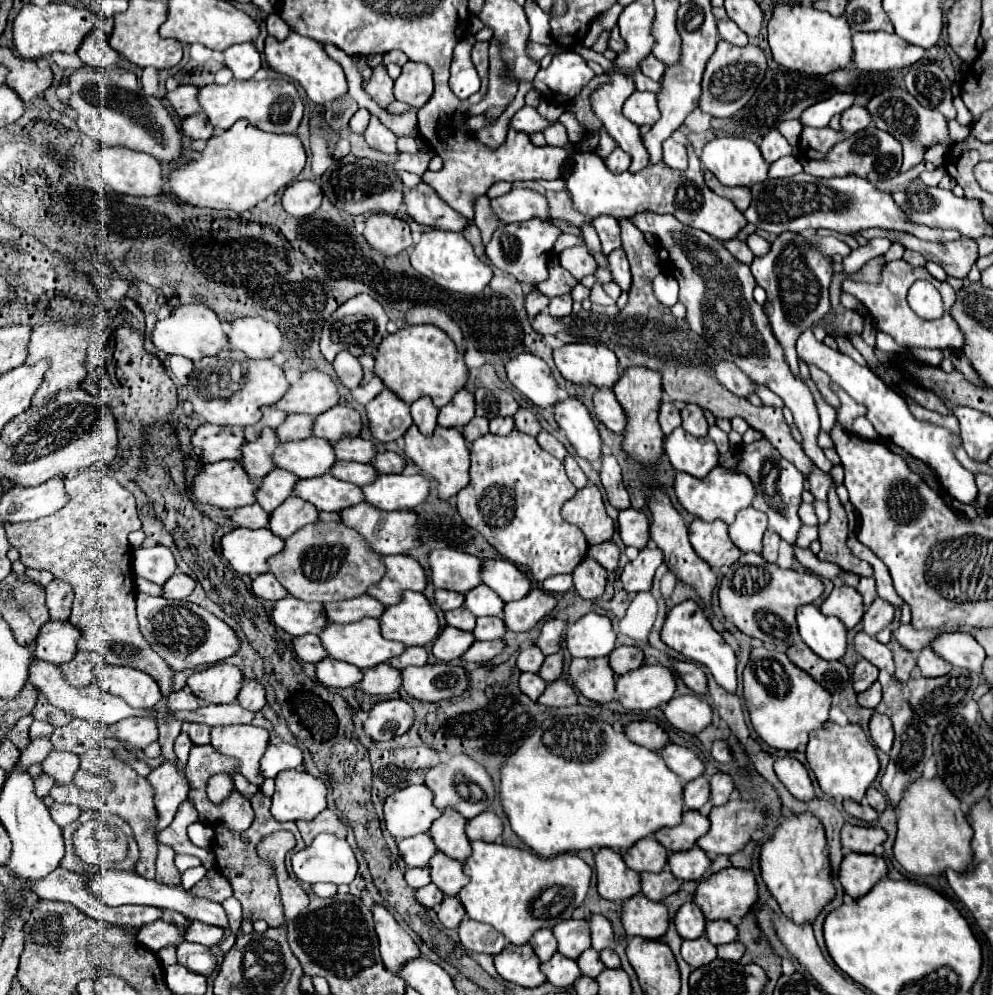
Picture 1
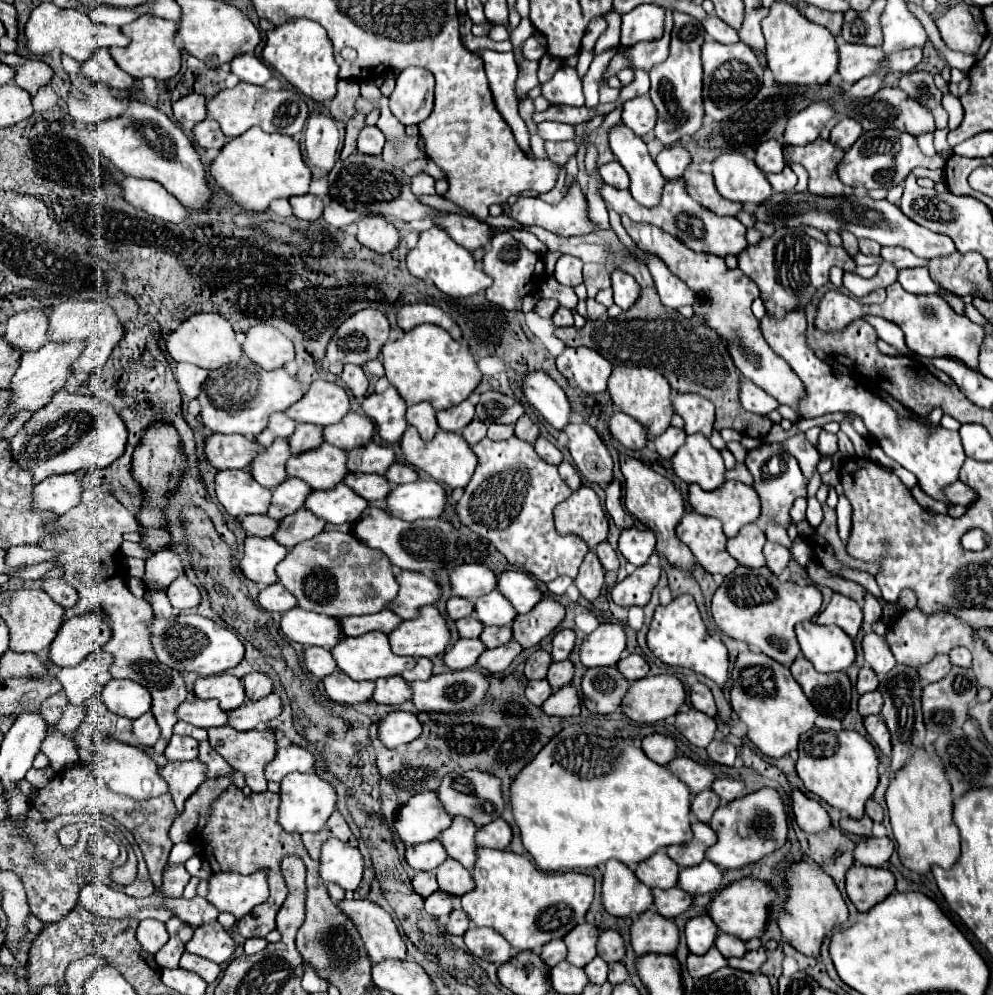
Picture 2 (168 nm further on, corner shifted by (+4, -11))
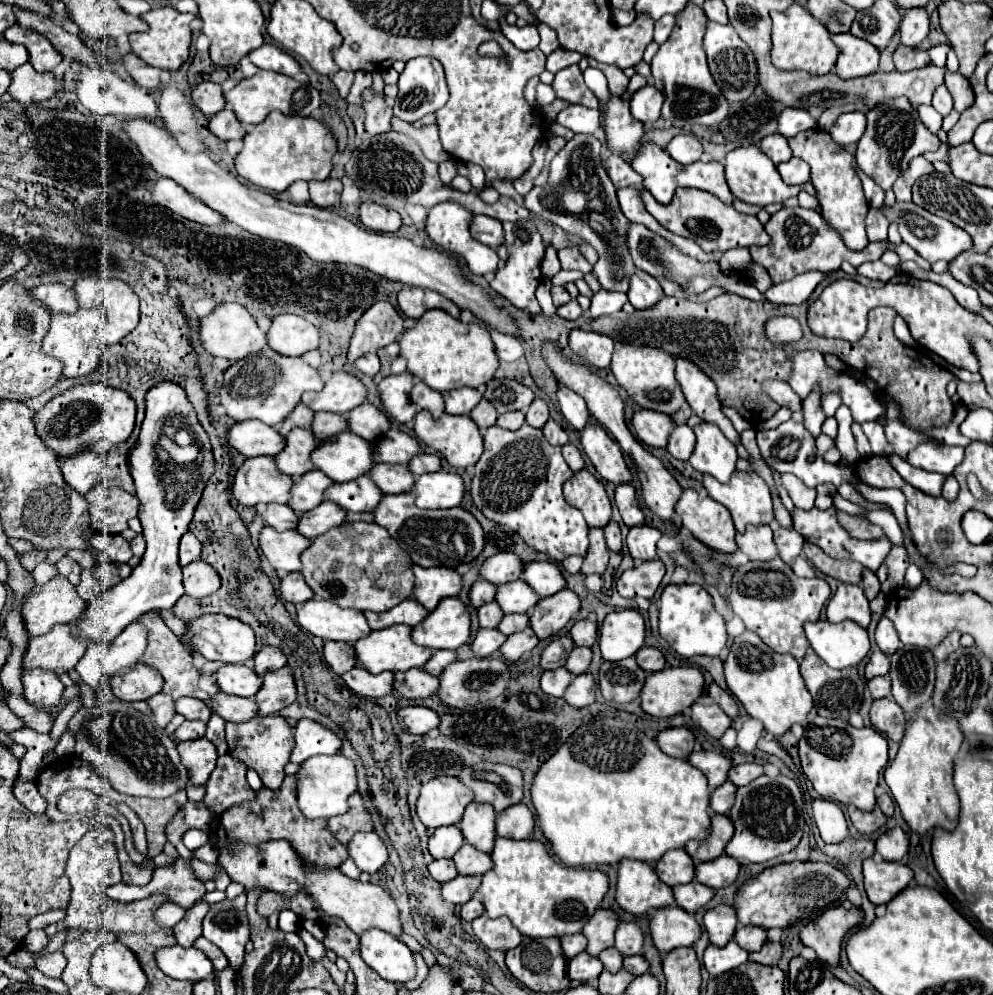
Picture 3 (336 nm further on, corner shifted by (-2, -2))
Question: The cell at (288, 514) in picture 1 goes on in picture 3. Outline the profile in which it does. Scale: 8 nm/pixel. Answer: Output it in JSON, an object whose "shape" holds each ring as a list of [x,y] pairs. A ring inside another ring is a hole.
{"shape":[[[326,500],[320,506],[316,506],[312,512],[304,512],[300,516],[300,524],[296,530],[306,538],[316,538],[328,532],[330,528],[340,526],[344,520],[346,520],[346,512],[338,504]]]}

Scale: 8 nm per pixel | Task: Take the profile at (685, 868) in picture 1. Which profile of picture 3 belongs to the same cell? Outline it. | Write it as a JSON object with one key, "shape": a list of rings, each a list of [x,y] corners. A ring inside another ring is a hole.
{"shape":[[[722,854],[720,858],[716,858],[712,862],[698,864],[696,866],[696,880],[700,884],[706,884],[706,886],[718,890],[718,888],[730,886],[738,878],[738,872],[740,872],[740,864],[734,858]]]}

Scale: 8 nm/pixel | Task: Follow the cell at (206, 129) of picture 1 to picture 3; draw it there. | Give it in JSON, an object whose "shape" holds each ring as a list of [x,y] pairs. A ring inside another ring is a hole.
{"shape":[[[220,110],[216,116],[210,118],[208,124],[210,132],[216,134],[220,140],[232,140],[232,138],[244,138],[244,126],[240,120],[236,120],[236,114],[232,110]]]}

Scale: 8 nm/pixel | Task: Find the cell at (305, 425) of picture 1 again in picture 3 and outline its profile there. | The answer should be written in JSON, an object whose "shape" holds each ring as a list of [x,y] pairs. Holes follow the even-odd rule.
{"shape":[[[316,412],[314,422],[312,422],[312,432],[318,440],[328,440],[338,436],[340,432],[348,430],[348,422],[340,414],[330,414],[330,412]]]}

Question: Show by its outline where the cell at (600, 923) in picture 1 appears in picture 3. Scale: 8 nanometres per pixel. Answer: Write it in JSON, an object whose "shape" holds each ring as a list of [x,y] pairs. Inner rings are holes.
{"shape":[[[622,922],[616,930],[616,948],[624,954],[624,956],[632,956],[632,954],[640,954],[644,944],[644,936],[638,924],[634,922]]]}

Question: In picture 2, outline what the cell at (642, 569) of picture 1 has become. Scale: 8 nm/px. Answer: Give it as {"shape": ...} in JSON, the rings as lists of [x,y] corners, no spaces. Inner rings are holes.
{"shape":[[[650,563],[636,567],[632,575],[628,575],[624,581],[612,587],[612,601],[624,607],[632,605],[644,607],[650,601],[652,589],[656,587],[658,579],[660,579],[660,567],[654,567]]]}

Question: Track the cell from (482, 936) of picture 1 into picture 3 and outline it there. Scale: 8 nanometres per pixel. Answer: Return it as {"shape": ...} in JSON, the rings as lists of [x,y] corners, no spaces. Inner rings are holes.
{"shape":[[[482,914],[476,920],[472,920],[472,928],[474,934],[480,938],[480,942],[486,948],[494,948],[494,950],[516,948],[522,940],[522,934],[504,916],[488,918],[486,914]]]}

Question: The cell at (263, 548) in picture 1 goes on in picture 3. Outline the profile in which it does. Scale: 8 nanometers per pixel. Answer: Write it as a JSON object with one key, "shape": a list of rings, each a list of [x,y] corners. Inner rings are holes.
{"shape":[[[264,528],[260,534],[260,548],[268,562],[282,572],[296,572],[302,568],[300,554],[310,546],[310,540],[300,536],[300,532],[284,530],[276,532],[274,528]]]}

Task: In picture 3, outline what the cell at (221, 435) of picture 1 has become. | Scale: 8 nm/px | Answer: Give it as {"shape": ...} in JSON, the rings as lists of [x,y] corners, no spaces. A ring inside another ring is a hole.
{"shape":[[[260,420],[236,422],[228,432],[228,442],[232,448],[244,456],[276,456],[284,450],[286,438],[272,426]]]}

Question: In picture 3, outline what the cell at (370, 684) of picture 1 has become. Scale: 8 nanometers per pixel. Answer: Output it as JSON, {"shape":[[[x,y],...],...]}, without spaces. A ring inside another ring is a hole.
{"shape":[[[410,668],[408,672],[396,672],[394,692],[412,700],[426,700],[436,694],[438,684],[436,676],[422,672],[422,668]]]}

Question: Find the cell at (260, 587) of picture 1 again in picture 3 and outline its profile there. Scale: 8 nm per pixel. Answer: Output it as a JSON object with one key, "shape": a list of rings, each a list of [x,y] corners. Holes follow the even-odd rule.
{"shape":[[[290,572],[282,578],[280,582],[280,594],[286,602],[292,604],[300,604],[300,602],[308,602],[310,598],[314,598],[312,588],[306,584],[304,576],[300,572]]]}

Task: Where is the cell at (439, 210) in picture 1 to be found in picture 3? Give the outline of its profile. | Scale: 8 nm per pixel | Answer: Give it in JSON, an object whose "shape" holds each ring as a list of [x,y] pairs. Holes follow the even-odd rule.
{"shape":[[[474,216],[472,226],[470,226],[472,236],[492,248],[498,248],[504,242],[504,232],[502,232],[502,222],[490,216]]]}

